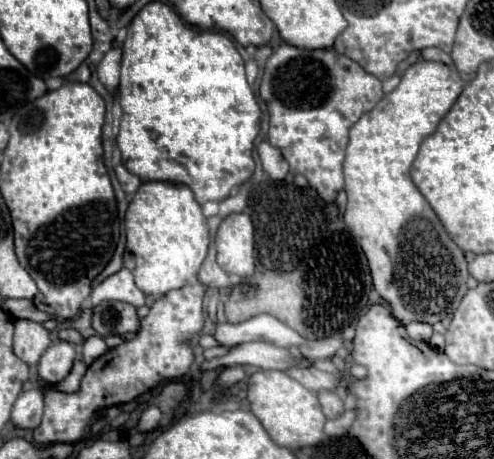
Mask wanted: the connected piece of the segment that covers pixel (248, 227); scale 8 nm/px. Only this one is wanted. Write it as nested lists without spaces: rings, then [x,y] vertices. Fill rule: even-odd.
[[[233,213],[219,225],[219,239],[215,235],[217,263],[223,271],[239,277],[251,277],[255,273],[255,235],[251,217],[245,213]]]

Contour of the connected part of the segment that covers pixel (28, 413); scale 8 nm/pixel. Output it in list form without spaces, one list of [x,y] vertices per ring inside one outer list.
[[[43,389],[23,391],[11,409],[11,421],[19,429],[37,429],[43,417]]]

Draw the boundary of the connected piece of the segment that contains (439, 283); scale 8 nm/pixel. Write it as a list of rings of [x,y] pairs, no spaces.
[[[417,61],[405,71],[401,83],[391,93],[387,93],[369,113],[365,113],[357,123],[353,123],[349,131],[349,145],[345,149],[343,163],[347,191],[347,207],[343,213],[343,221],[369,261],[375,291],[381,295],[381,299],[389,303],[391,313],[403,325],[411,321],[423,321],[429,325],[443,321],[459,307],[467,291],[465,283],[469,273],[465,255],[451,241],[451,237],[435,217],[425,197],[413,185],[409,175],[411,163],[419,151],[421,141],[437,129],[439,121],[457,101],[461,91],[463,79],[455,69],[451,73],[451,67],[447,67],[445,63]]]

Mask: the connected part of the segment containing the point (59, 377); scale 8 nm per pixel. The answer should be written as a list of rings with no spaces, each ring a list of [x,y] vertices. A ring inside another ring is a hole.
[[[65,341],[53,343],[41,355],[39,365],[37,365],[41,379],[49,385],[63,381],[73,367],[73,359],[75,359],[75,347],[71,343],[65,343]]]

